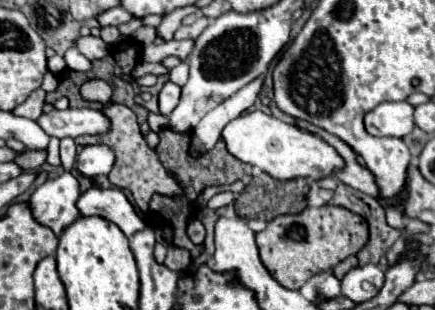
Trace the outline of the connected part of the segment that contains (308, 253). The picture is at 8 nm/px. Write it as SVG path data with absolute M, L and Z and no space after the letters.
M324 204L320 208L304 208L300 214L284 214L270 220L268 226L256 234L260 260L272 276L290 290L298 290L308 278L322 270L332 270L344 258L356 254L368 242L368 226L354 212Z

